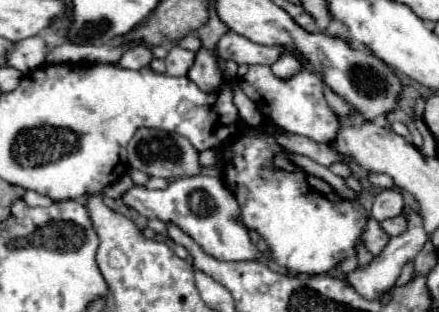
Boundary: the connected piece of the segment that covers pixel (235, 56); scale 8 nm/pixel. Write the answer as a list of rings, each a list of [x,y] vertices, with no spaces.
[[[231,30],[219,38],[215,50],[221,58],[237,64],[273,64],[283,52],[281,46],[259,46]]]

